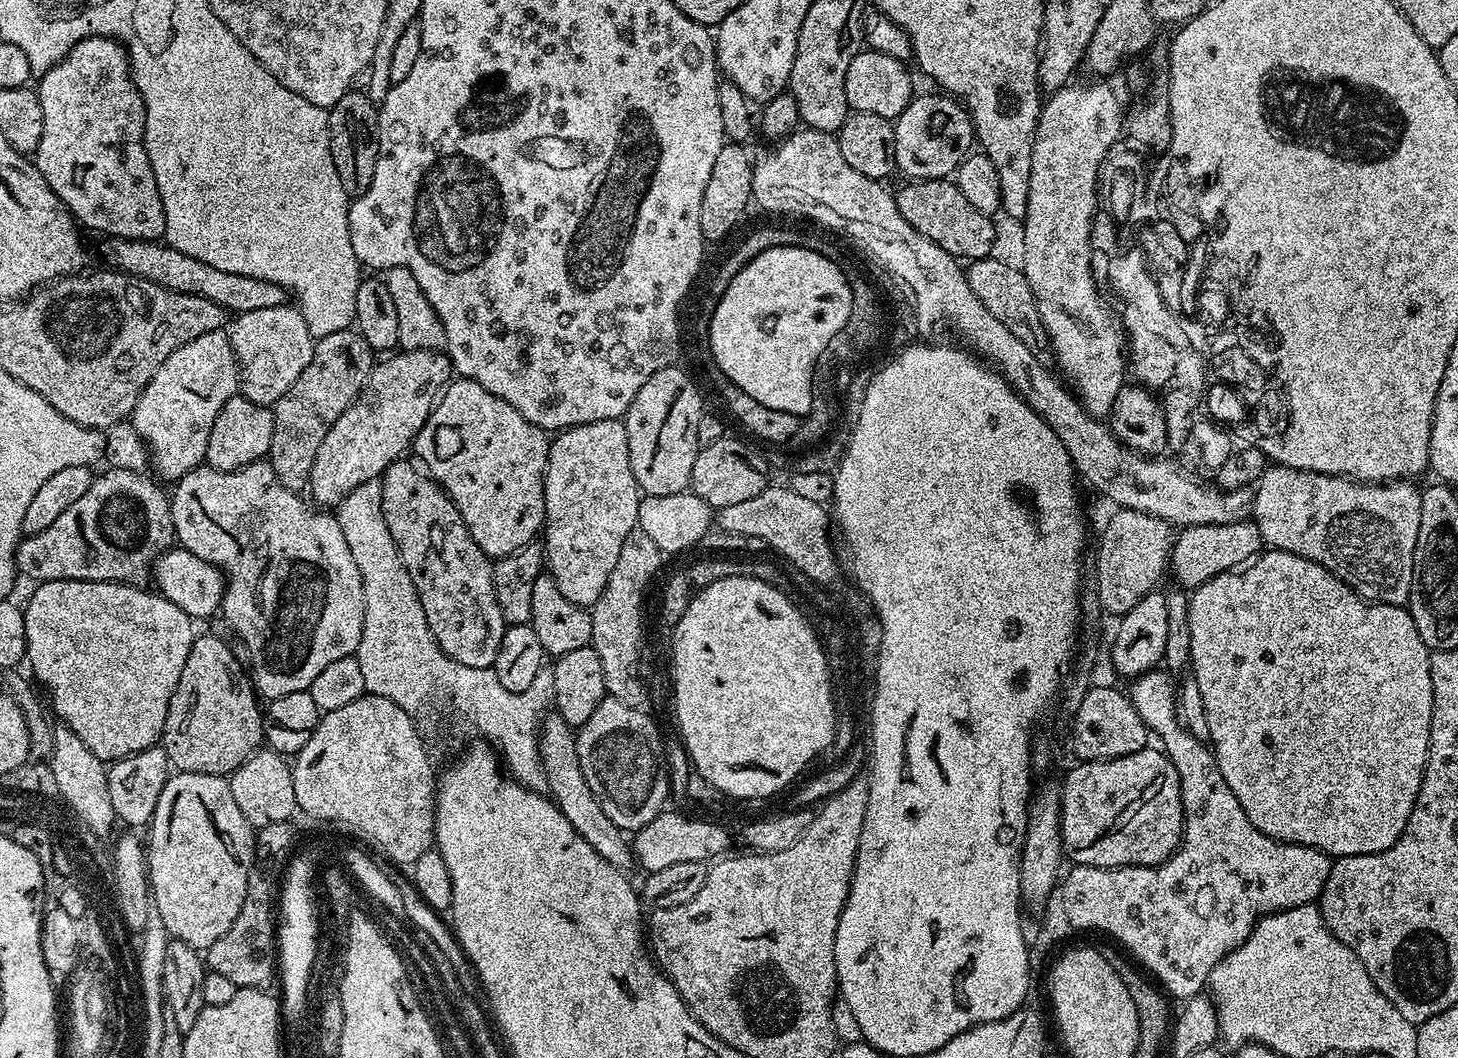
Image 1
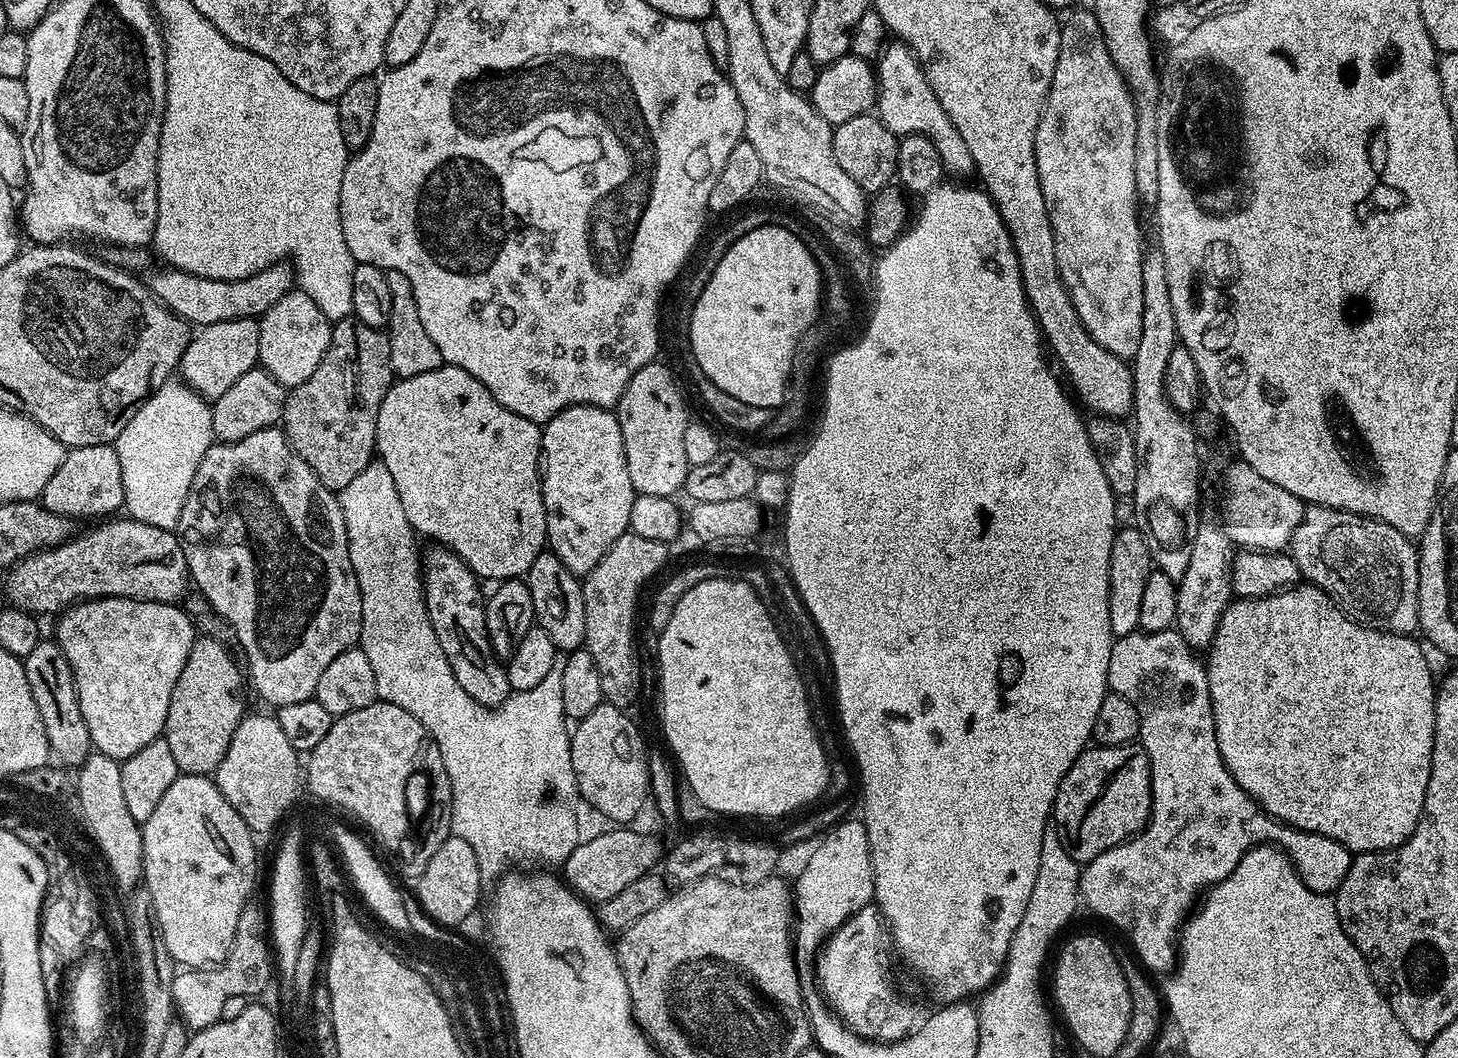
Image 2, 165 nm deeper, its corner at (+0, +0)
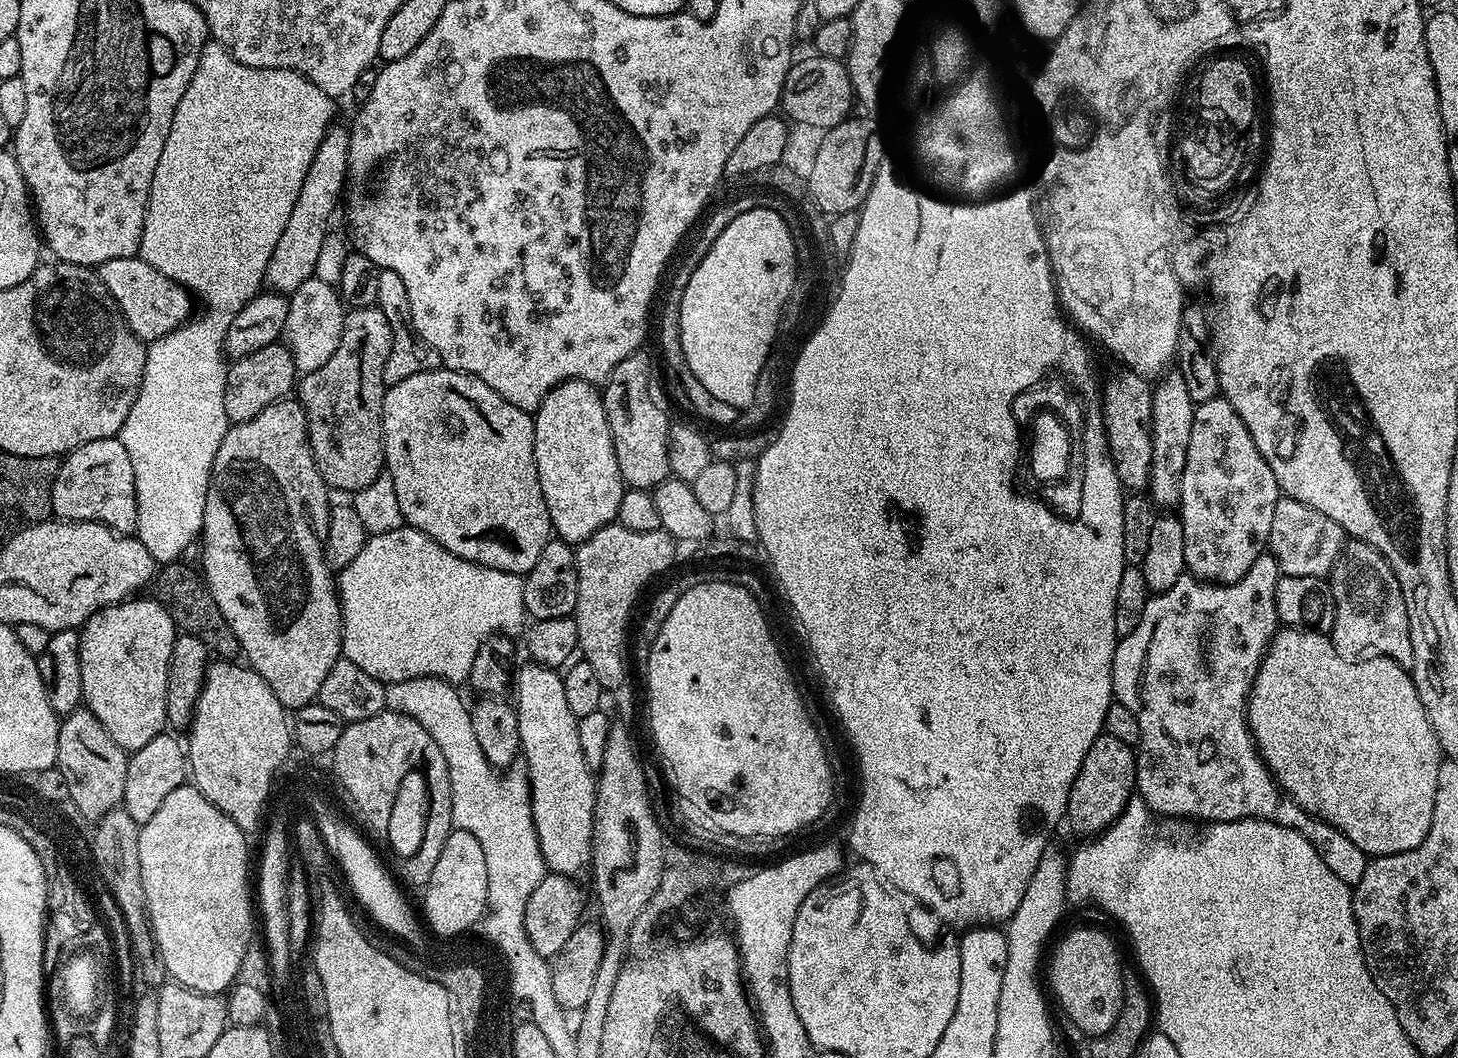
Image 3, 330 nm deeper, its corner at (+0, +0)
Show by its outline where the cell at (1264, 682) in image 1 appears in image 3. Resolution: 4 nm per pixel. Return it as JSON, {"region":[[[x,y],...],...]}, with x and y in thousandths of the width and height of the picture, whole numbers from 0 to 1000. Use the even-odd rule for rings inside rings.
{"region":[[[891,592],[879,593],[870,607],[864,632],[861,634],[861,640],[859,643],[859,653],[856,655],[856,689],[859,691],[859,700],[861,703],[864,717],[879,746],[885,752],[888,758],[890,758],[893,766],[920,784],[920,788],[923,788],[923,792],[926,792],[926,796],[929,796],[929,800],[931,800],[931,803],[934,803],[936,809],[943,811],[970,803],[978,792],[981,784],[981,773],[984,769],[984,750],[986,743],[989,712],[982,684],[979,681],[979,673],[975,667],[975,660],[973,660],[973,652],[964,629],[950,620],[938,622],[919,620],[913,604],[909,598],[907,601],[905,595],[898,595]]]}

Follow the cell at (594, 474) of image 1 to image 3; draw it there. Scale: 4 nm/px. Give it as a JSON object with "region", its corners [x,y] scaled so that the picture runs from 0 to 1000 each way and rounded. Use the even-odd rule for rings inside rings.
{"region":[[[401,359],[385,361],[374,372],[374,376],[366,390],[366,396],[366,433],[369,456],[372,459],[372,471],[377,486],[379,502],[383,509],[394,516],[413,501],[413,497],[422,491],[424,478],[429,463],[428,453],[424,444],[424,433],[421,429],[421,418],[412,368]]]}

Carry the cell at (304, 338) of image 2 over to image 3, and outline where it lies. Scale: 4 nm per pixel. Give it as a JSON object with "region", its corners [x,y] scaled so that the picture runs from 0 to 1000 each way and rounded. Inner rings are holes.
{"region":[[[218,264],[211,265],[198,280],[198,296],[194,320],[203,343],[204,353],[218,350],[232,331],[232,319],[236,307],[237,288],[230,271]]]}

